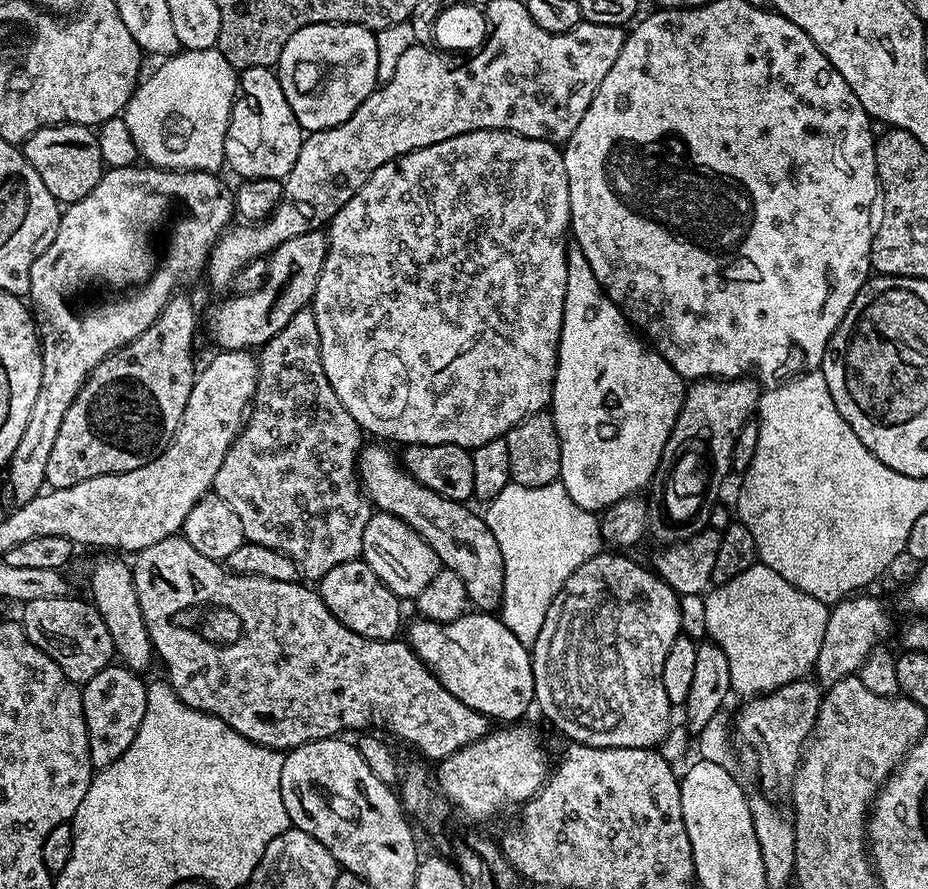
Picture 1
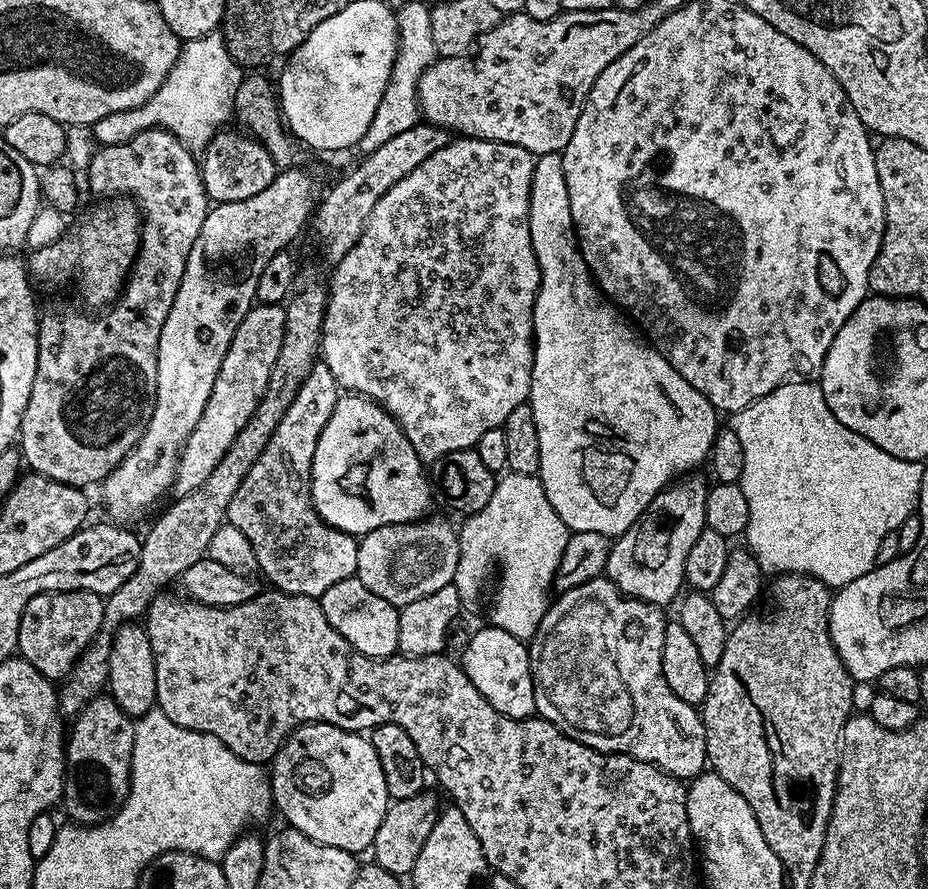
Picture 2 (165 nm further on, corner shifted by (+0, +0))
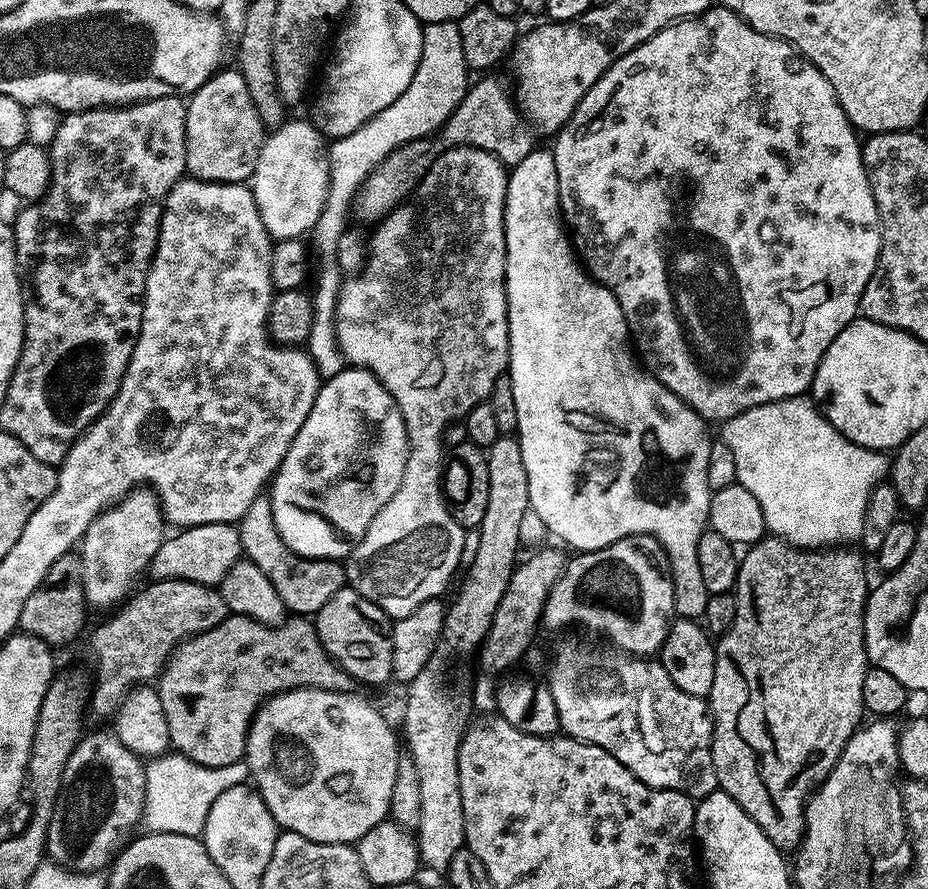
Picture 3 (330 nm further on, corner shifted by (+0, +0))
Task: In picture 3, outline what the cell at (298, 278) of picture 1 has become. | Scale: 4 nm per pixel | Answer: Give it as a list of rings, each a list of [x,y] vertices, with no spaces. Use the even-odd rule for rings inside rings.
[[[496,74],[481,75],[484,77],[469,87],[454,114],[440,129],[438,138],[411,140],[408,144],[400,145],[368,175],[366,182],[356,193],[355,219],[357,216],[360,220],[372,220],[371,222],[383,220],[393,208],[409,199],[410,193],[445,148],[463,146],[486,150],[495,154],[505,166],[511,166],[522,162],[522,158],[526,158],[526,154],[530,154],[532,149],[537,147],[538,140],[535,140],[537,137],[534,129],[517,108],[509,85],[507,88],[498,77],[492,75]]]

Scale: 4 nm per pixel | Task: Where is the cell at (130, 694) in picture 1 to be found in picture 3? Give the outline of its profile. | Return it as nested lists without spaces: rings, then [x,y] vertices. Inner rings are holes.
[[[115,731],[81,735],[62,774],[62,786],[48,827],[47,859],[72,872],[103,869],[125,839],[124,832],[141,823],[146,790],[145,767],[141,757],[122,746]]]

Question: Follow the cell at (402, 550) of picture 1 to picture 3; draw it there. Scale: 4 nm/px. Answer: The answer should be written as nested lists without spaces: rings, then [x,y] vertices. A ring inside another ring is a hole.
[[[445,148],[436,161],[430,166],[430,170],[420,179],[420,183],[414,189],[414,195],[407,202],[401,203],[392,209],[383,220],[375,225],[376,233],[372,240],[367,241],[364,266],[359,274],[345,279],[340,285],[340,297],[336,307],[336,337],[338,346],[342,350],[345,361],[357,368],[365,368],[372,372],[386,386],[388,393],[394,398],[394,402],[400,407],[404,415],[406,430],[408,431],[409,450],[406,458],[406,470],[402,474],[402,486],[394,490],[390,502],[374,514],[374,522],[366,530],[364,537],[356,543],[356,549],[346,560],[347,583],[358,594],[362,594],[370,602],[374,602],[389,618],[399,618],[410,614],[422,602],[443,597],[444,587],[452,580],[456,568],[461,567],[462,548],[465,529],[460,527],[448,509],[448,502],[444,498],[442,487],[442,469],[446,459],[446,447],[444,448],[444,431],[448,424],[463,421],[474,406],[485,403],[491,397],[498,378],[505,375],[508,370],[508,299],[506,298],[506,230],[504,229],[504,203],[506,202],[506,190],[508,189],[509,169],[492,152],[478,150],[477,148]],[[364,340],[496,340],[496,348],[384,348],[380,356],[372,356],[372,360],[364,360]]]

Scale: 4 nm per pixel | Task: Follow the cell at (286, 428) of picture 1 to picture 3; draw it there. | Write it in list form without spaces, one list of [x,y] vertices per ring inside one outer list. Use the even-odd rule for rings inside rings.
[[[261,494],[254,502],[250,502],[250,510],[238,522],[240,530],[240,546],[243,555],[266,578],[270,578],[270,586],[282,598],[285,609],[300,618],[308,618],[322,610],[338,590],[346,587],[346,568],[338,560],[311,560],[305,556],[294,554],[286,542],[278,534],[272,517],[272,502],[267,495]]]

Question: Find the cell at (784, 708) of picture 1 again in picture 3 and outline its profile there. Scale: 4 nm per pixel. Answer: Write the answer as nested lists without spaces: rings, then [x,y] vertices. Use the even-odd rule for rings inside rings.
[[[765,535],[764,539],[745,551],[748,552],[745,556],[743,553],[739,557],[740,569],[734,589],[736,617],[728,632],[715,641],[714,686],[707,699],[712,714],[712,765],[716,771],[716,782],[719,791],[730,794],[730,798],[734,798],[734,802],[738,802],[738,806],[742,806],[742,810],[746,810],[746,814],[758,822],[762,834],[766,834],[766,838],[770,838],[770,842],[781,850],[795,850],[804,841],[804,805],[838,763],[846,742],[861,727],[866,716],[862,702],[862,678],[866,678],[870,661],[864,645],[864,608],[868,605],[870,583],[868,572],[864,569],[865,557],[854,549],[852,546],[833,546],[801,550],[778,536]]]

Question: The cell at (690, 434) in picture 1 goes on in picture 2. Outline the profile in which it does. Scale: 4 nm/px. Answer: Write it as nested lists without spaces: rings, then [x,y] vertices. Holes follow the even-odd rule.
[[[685,474],[673,480],[622,535],[615,537],[606,575],[625,596],[665,606],[681,595],[680,587],[686,584],[686,554],[690,554],[690,546],[698,542],[706,527],[706,494],[710,484],[696,475],[700,474]]]

